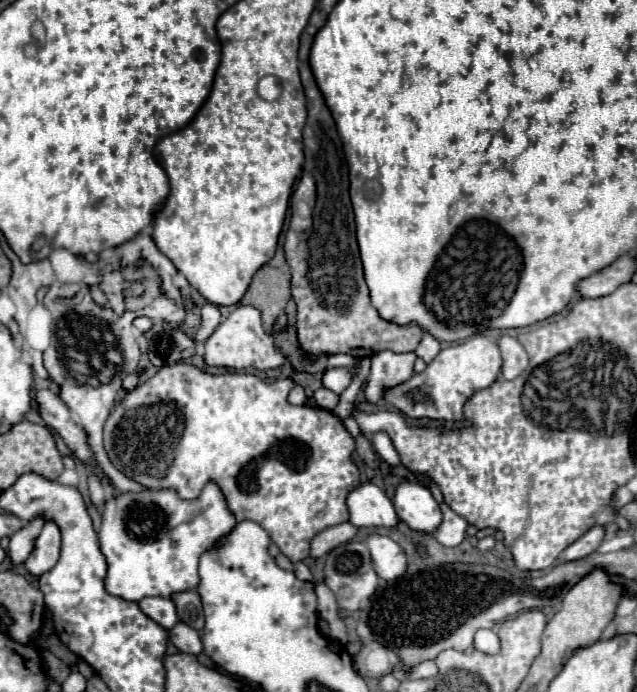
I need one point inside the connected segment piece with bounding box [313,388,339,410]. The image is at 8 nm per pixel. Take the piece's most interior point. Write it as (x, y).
(323, 396)

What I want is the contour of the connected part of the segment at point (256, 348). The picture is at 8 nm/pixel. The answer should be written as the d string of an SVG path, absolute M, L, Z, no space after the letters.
M237 306L237 310L233 310L205 340L205 362L209 366L233 366L233 370L271 370L279 368L285 362L285 356L275 346L273 334L263 330L261 312L253 306Z

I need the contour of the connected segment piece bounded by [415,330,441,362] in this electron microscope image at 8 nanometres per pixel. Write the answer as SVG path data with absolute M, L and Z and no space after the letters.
M425 330L425 332L423 332L421 342L419 342L417 350L415 350L415 354L417 354L417 356L421 356L425 362L431 362L431 360L437 356L437 352L439 352L439 350L441 350L439 340L437 340L435 336L431 336L431 334Z

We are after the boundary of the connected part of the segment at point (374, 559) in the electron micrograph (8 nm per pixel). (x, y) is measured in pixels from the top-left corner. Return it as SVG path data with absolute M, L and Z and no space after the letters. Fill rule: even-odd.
M371 534L367 538L367 548L371 552L371 564L379 578L393 580L407 570L407 558L401 546L393 542L389 536Z

